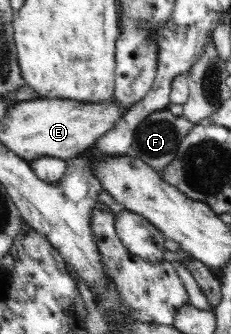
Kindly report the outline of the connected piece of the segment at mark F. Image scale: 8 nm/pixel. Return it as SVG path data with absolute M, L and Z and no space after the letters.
M168 108L153 111L135 128L127 153L162 172L162 168L175 158L176 146L197 126L199 124L187 119L183 113L175 116Z

